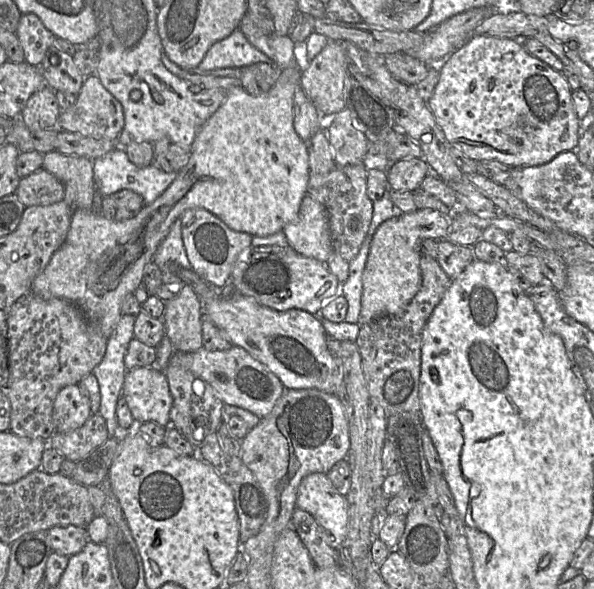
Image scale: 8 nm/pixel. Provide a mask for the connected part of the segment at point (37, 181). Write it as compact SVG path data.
M41 168L20 179L16 194L25 207L31 207L60 202L66 192L61 180Z

